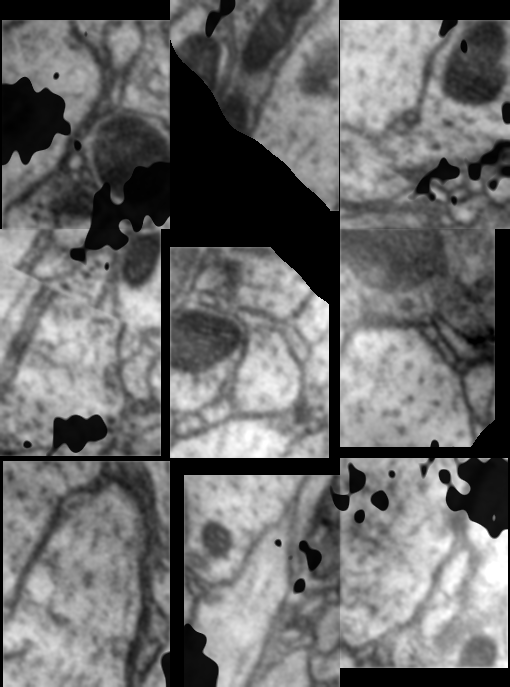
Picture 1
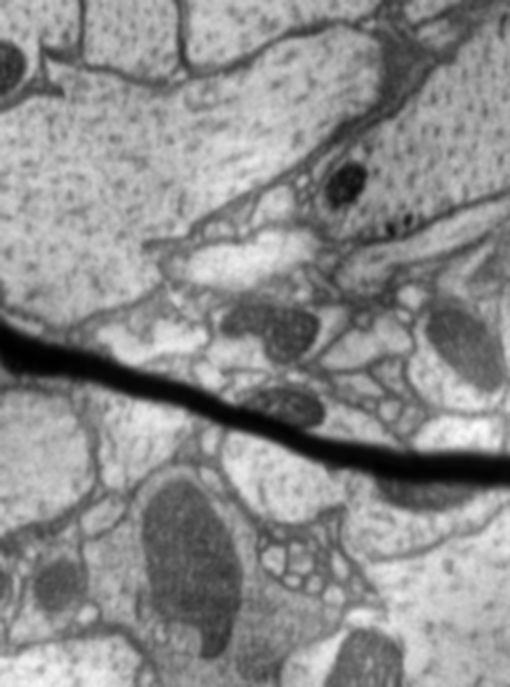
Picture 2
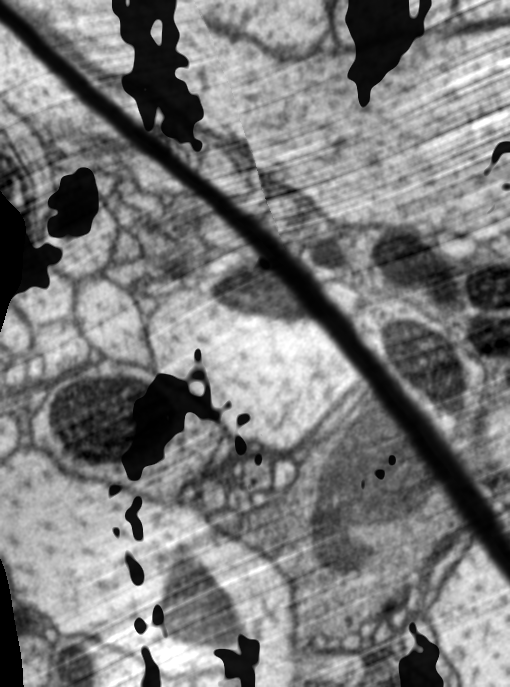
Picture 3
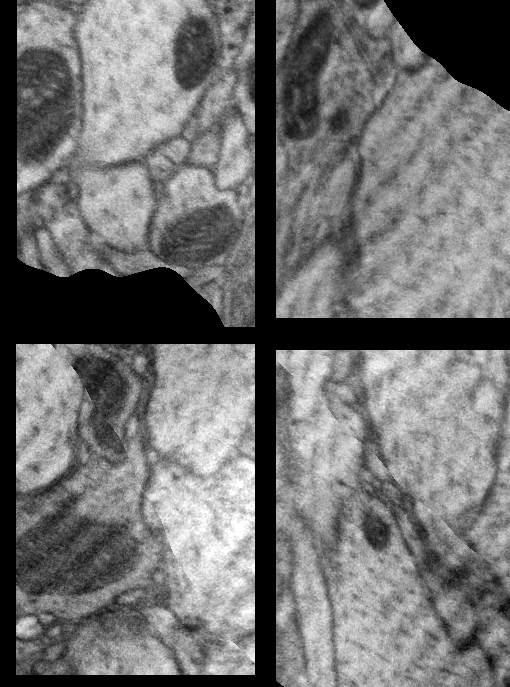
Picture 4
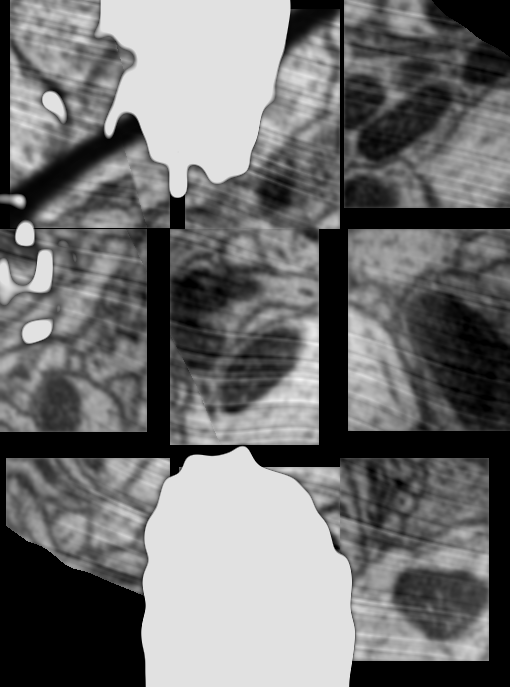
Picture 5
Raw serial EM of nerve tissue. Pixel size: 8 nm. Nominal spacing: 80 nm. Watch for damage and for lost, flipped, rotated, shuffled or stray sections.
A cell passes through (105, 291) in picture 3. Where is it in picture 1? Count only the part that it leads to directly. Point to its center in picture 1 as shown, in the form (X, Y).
(269, 378)

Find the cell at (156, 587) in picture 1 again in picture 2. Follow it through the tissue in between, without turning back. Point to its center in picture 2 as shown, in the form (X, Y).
(276, 204)

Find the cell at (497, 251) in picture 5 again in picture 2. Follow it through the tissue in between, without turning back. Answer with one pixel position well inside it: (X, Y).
(107, 514)

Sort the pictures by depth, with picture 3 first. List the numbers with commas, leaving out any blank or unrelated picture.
3, 5, 2, 4, 1

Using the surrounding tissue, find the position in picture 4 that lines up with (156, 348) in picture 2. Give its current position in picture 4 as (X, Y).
(300, 239)

